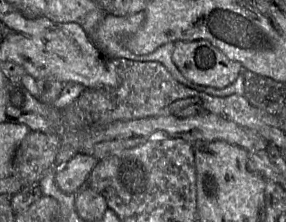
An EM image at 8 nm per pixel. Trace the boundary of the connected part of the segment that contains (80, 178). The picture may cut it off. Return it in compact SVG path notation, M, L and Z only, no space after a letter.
M76 154L55 172L58 188L67 194L75 194L86 185L98 160L92 155Z

